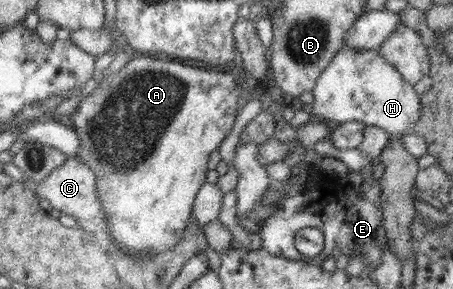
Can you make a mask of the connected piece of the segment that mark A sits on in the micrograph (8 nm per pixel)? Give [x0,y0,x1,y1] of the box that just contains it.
[70,54,244,257]

